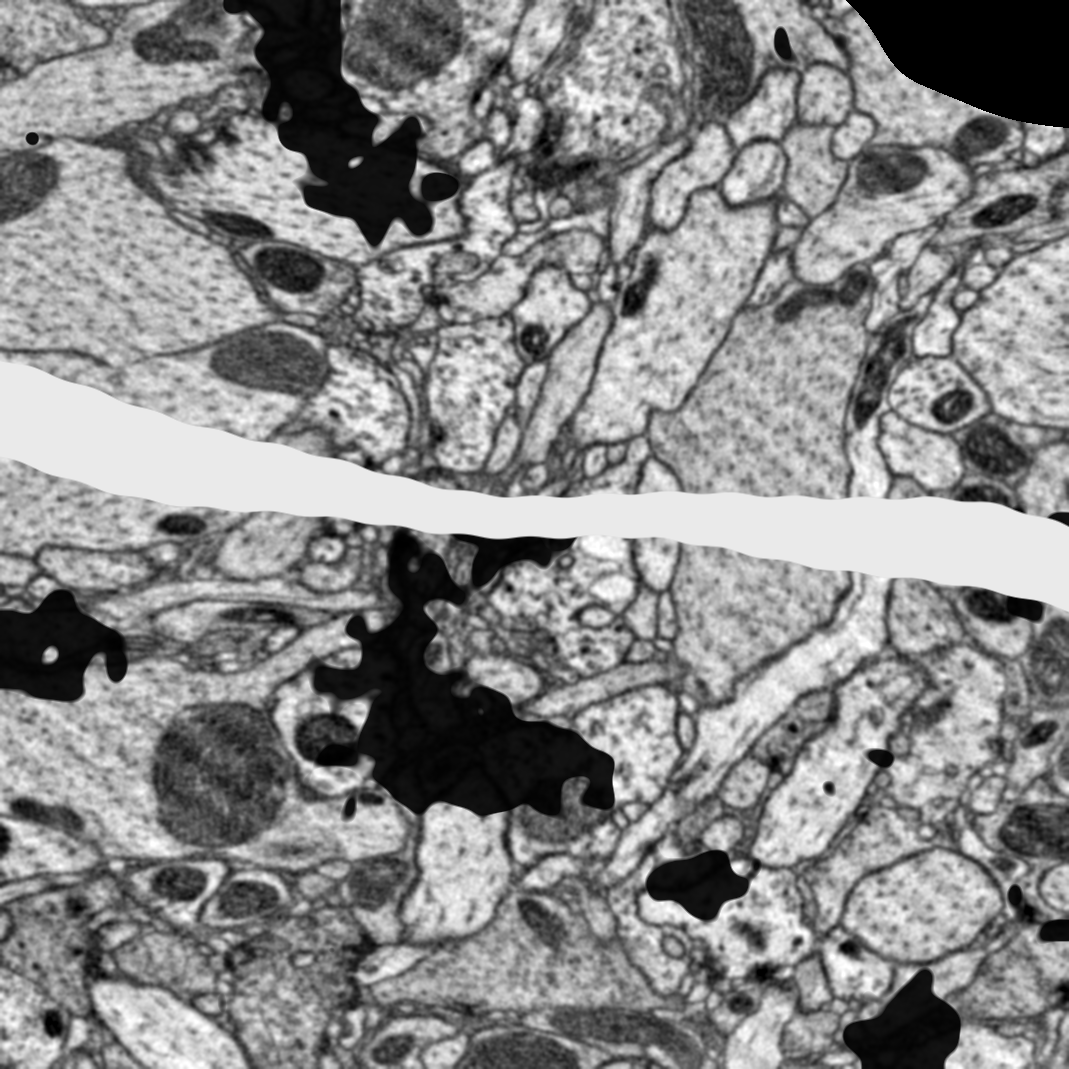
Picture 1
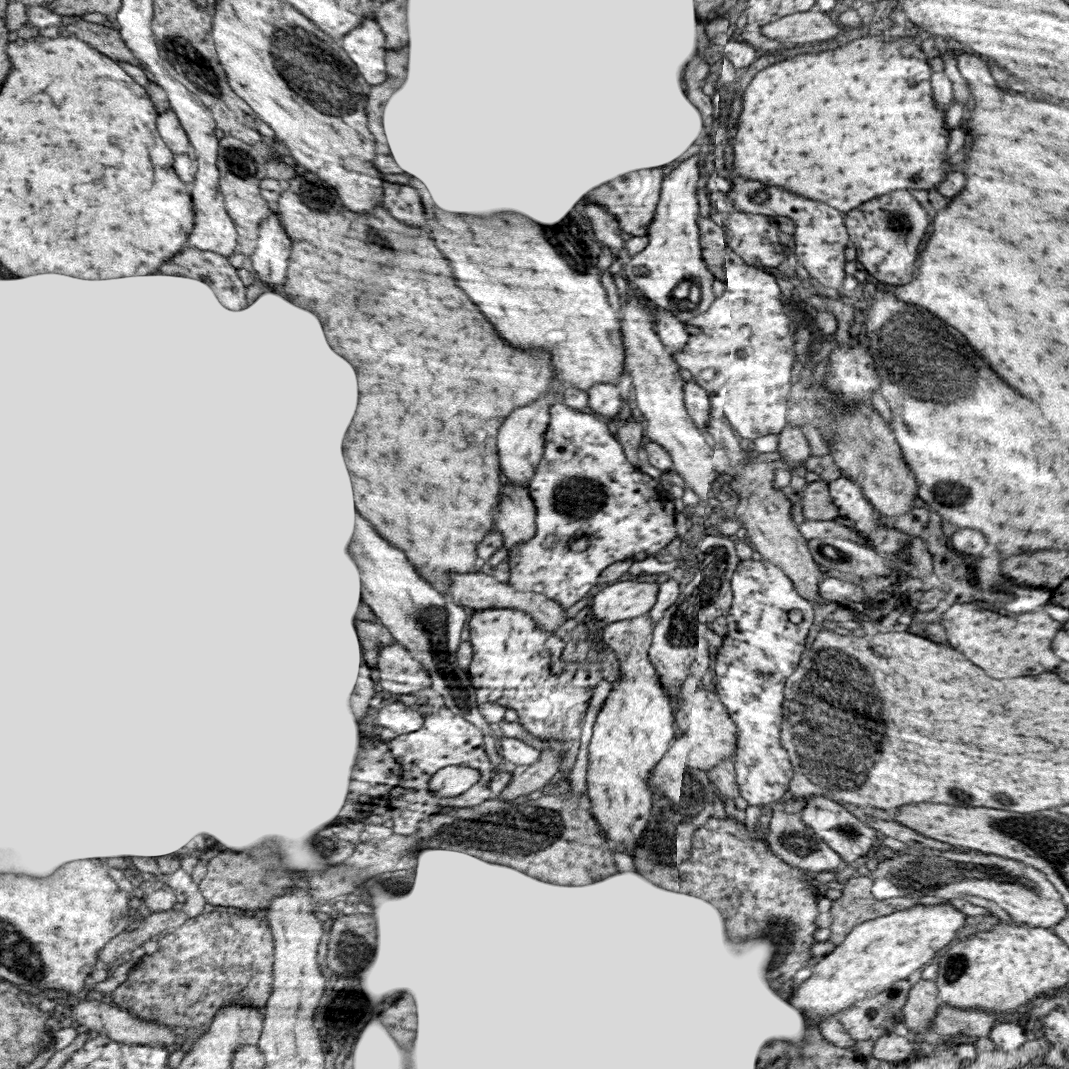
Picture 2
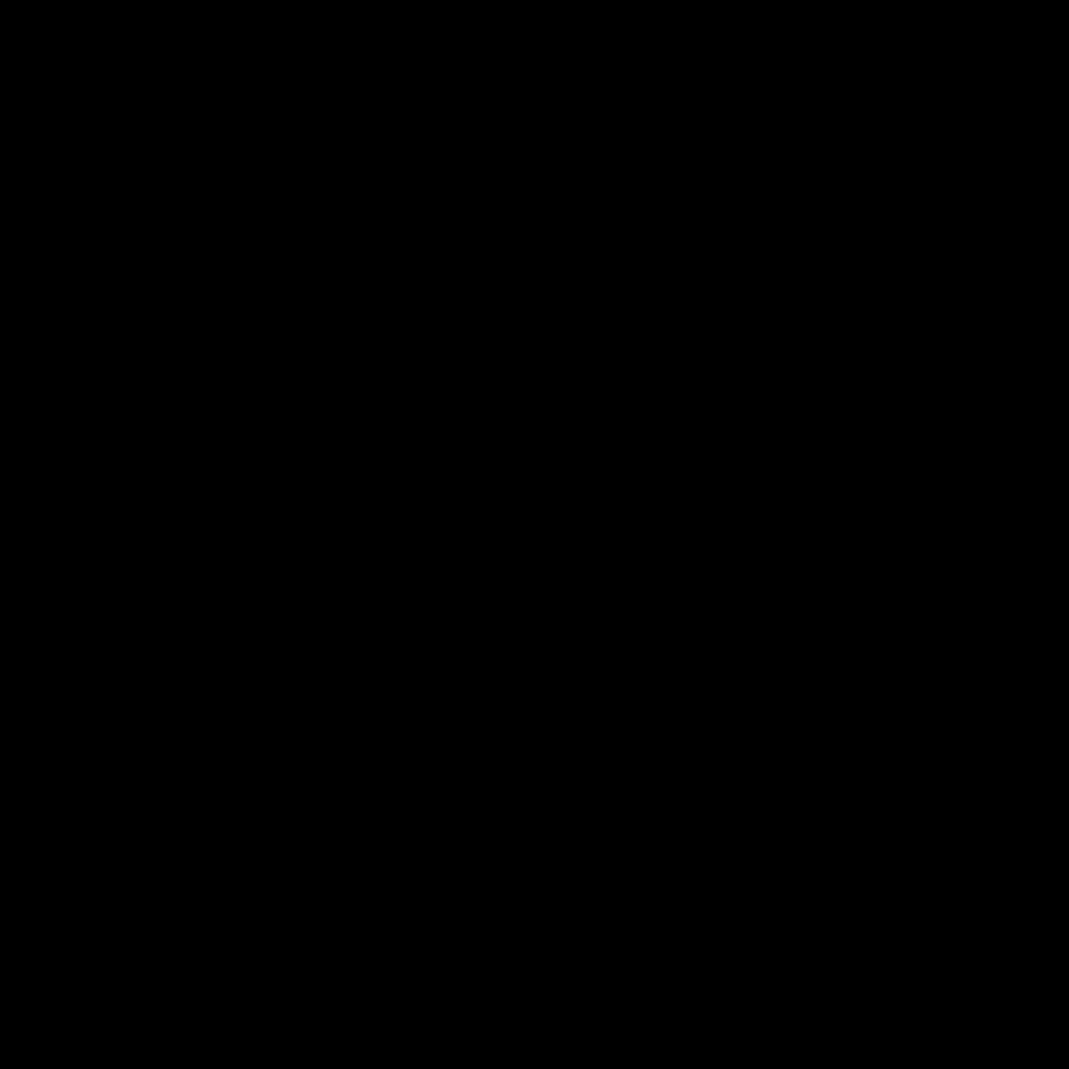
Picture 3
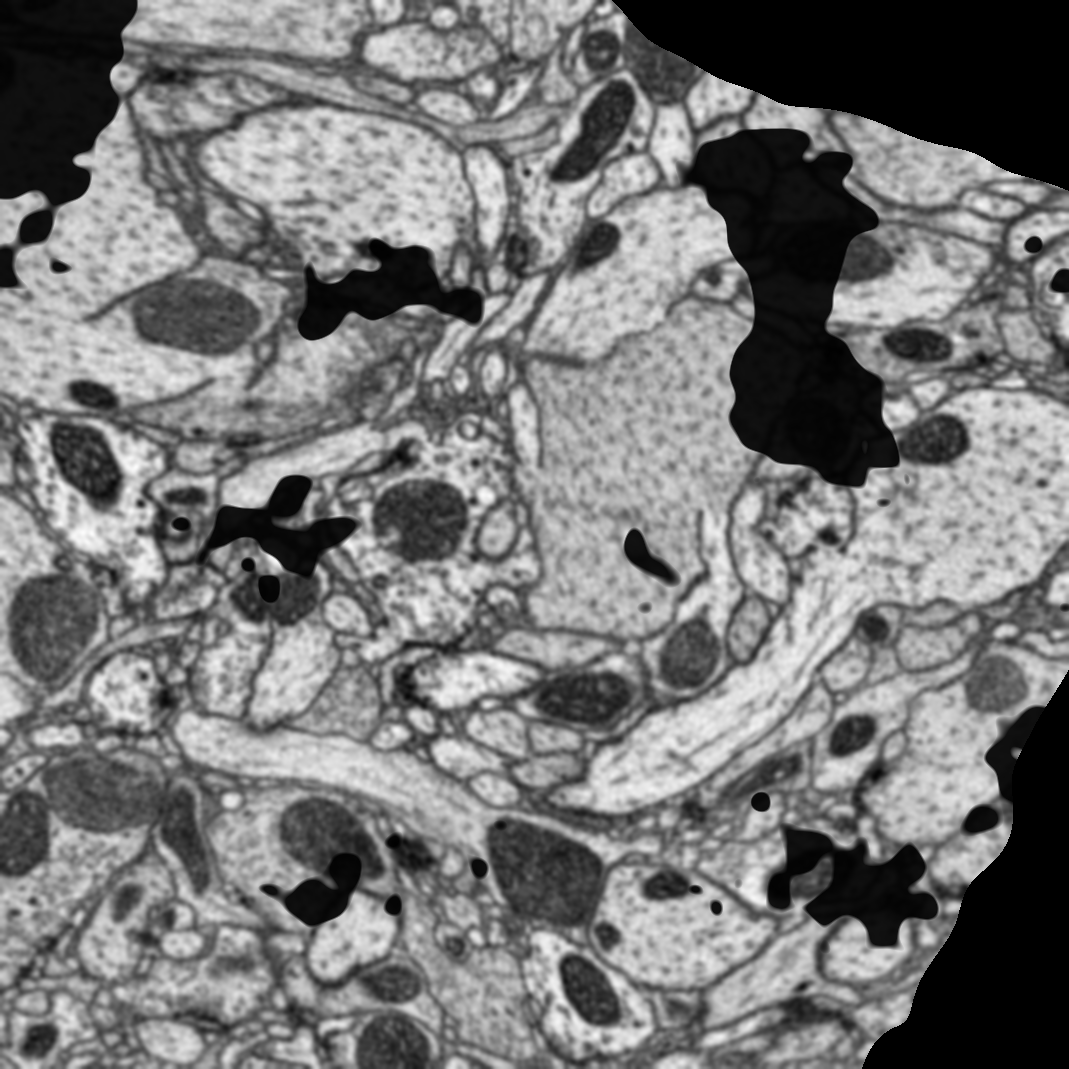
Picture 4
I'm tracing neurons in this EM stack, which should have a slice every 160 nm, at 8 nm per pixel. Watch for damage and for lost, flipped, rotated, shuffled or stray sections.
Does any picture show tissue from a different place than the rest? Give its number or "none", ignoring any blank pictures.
none

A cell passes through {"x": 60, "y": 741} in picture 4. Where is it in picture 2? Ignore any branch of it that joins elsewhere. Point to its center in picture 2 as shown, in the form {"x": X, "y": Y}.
{"x": 837, "y": 828}

